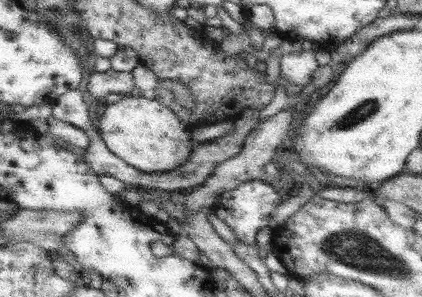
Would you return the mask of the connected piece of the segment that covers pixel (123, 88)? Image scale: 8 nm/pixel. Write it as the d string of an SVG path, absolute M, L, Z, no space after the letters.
M109 69L104 72L91 73L86 83L85 94L100 101L110 93L118 93L121 96L141 95L140 91L134 91L130 72L117 72Z

